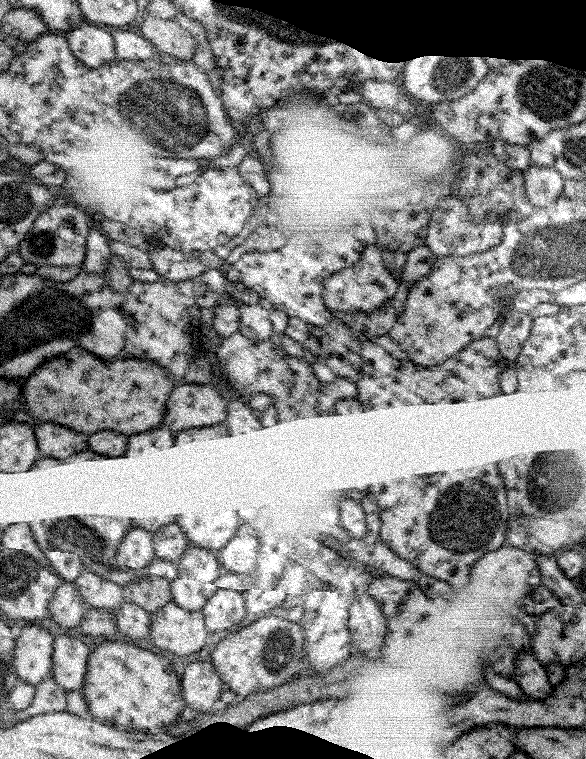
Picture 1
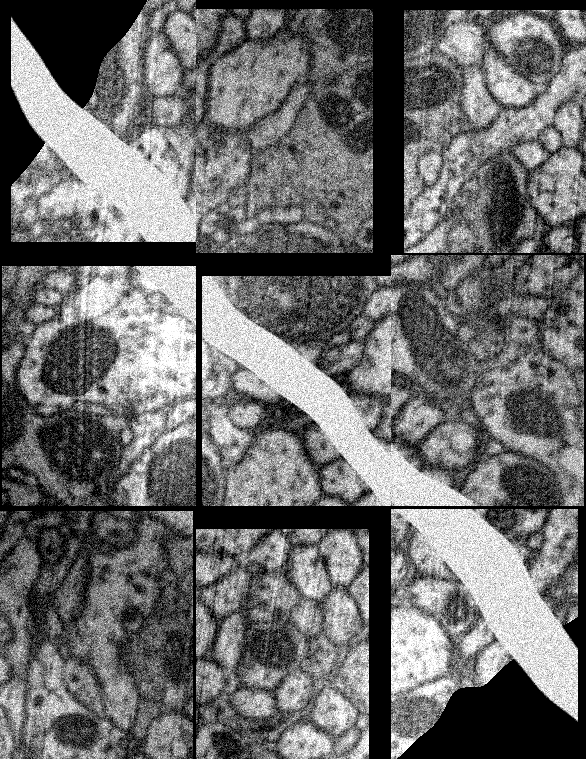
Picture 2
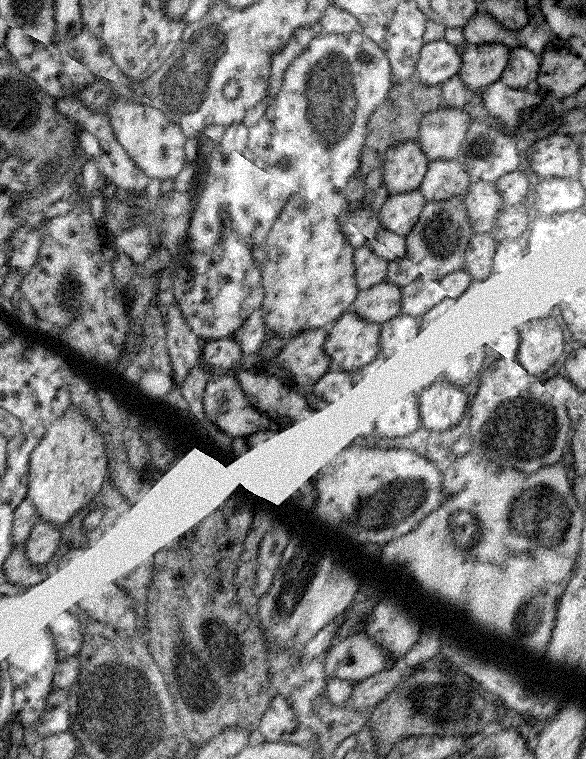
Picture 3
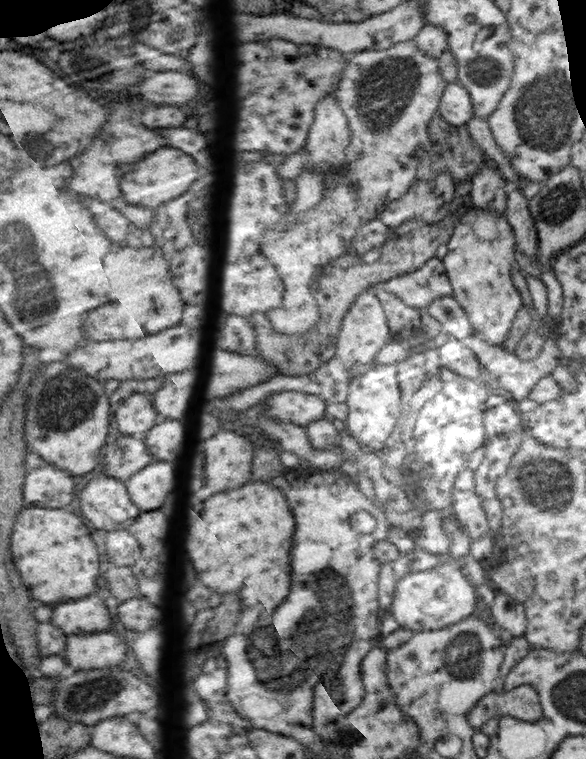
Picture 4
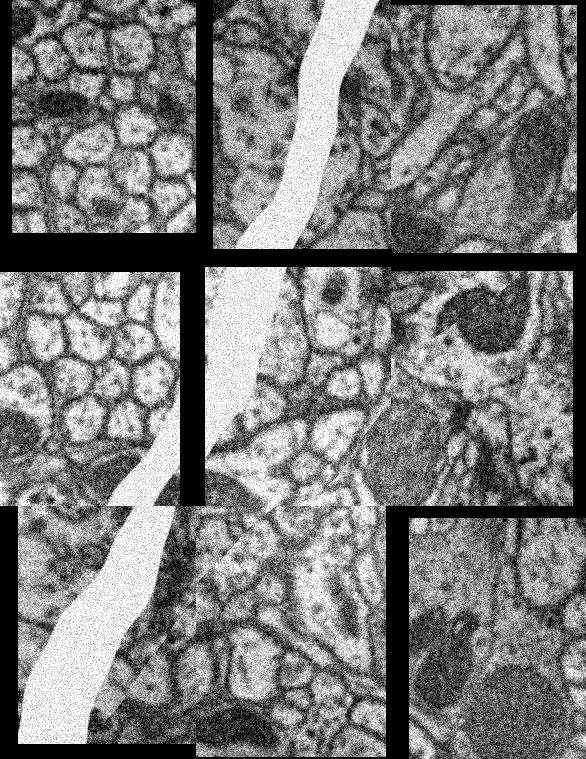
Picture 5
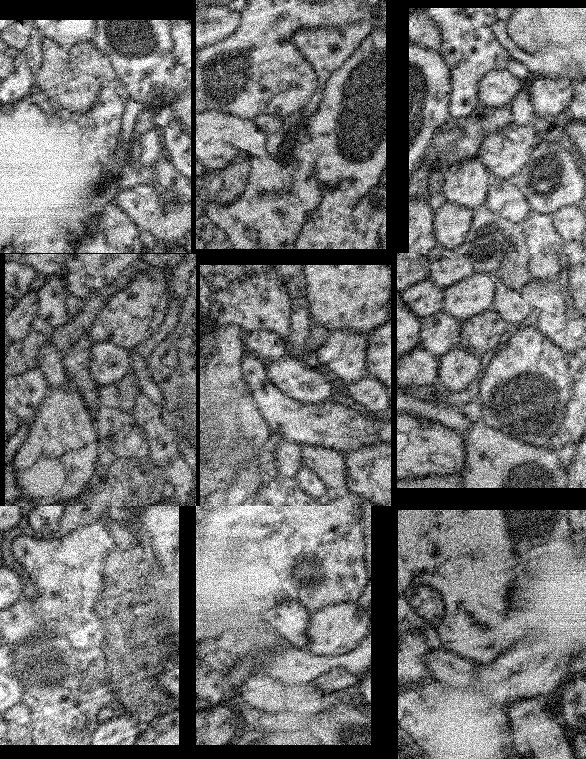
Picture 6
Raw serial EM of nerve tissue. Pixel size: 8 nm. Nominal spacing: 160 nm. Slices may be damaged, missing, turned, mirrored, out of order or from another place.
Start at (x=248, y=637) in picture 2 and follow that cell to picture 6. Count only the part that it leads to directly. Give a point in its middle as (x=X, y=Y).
(x=538, y=232)

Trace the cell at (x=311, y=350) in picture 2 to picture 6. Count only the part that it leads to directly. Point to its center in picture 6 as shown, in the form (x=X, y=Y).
(x=331, y=426)

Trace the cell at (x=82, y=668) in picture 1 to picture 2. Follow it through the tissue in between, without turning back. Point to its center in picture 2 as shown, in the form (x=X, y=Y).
(x=332, y=712)

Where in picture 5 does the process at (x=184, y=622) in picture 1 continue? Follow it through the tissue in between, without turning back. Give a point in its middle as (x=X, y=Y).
(x=44, y=334)

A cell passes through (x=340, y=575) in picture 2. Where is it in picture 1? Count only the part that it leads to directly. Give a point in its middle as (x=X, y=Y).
(x=192, y=589)

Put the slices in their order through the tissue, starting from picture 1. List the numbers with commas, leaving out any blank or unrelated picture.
1, 4, 6, 3, 5, 2

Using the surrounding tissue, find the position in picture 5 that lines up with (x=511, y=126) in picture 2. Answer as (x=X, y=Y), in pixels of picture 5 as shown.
(x=340, y=679)

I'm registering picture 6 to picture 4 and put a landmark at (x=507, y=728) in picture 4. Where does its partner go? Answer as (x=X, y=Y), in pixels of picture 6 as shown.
(x=209, y=3)

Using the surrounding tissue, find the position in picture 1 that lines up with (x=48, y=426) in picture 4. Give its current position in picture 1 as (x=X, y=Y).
(x=270, y=673)

